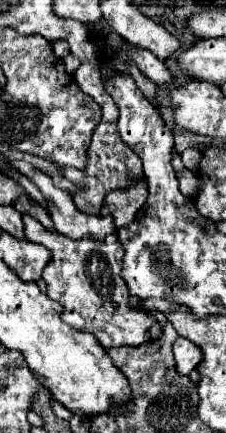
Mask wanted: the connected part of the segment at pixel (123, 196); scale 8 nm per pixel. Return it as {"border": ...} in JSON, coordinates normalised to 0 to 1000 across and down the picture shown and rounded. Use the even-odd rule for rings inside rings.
{"border":[[[615,418],[606,427],[553,436],[553,446],[482,446],[482,455],[465,455],[465,483],[447,487],[447,497],[500,492],[509,524],[553,524],[597,506],[642,460],[650,460],[650,427],[642,418]]]}

